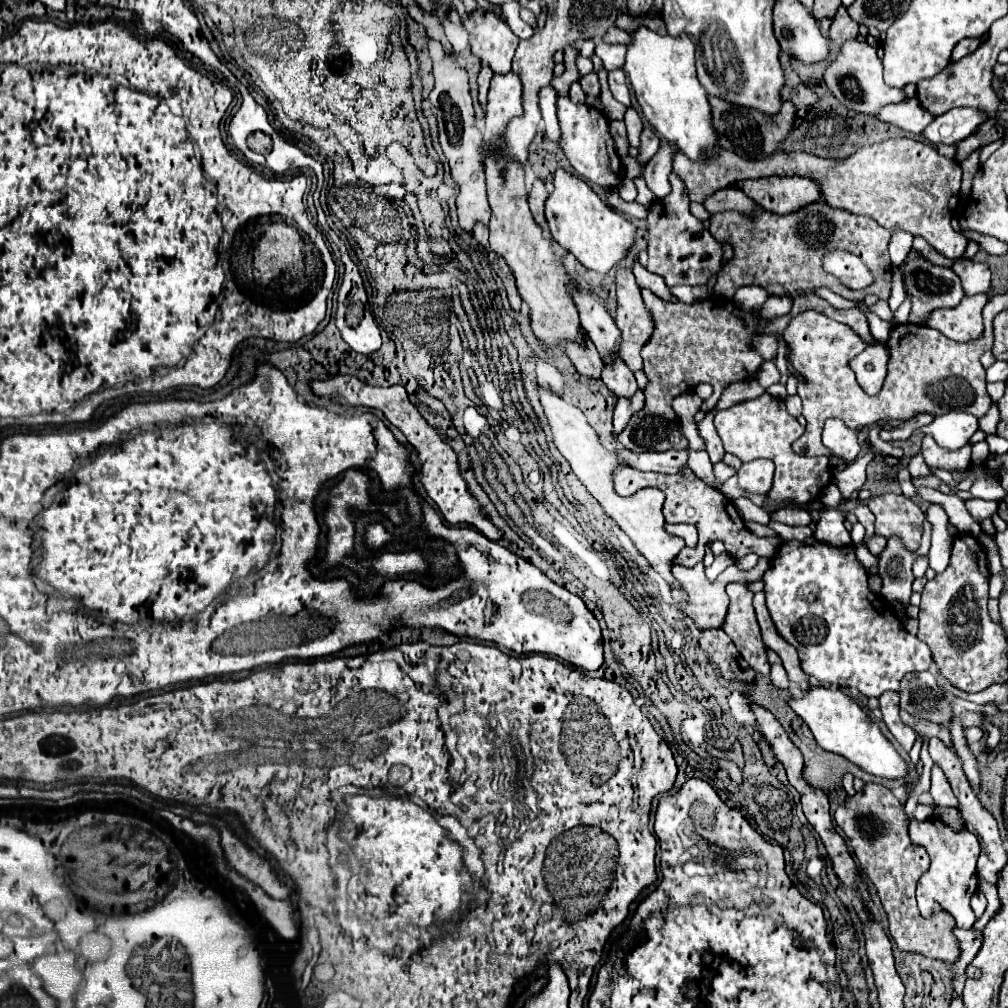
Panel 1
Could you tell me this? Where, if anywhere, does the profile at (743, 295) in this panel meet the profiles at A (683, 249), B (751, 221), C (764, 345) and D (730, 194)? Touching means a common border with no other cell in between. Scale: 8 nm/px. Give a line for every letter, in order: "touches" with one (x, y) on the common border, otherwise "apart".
A: apart
B: touches (751, 285)
C: apart
D: apart

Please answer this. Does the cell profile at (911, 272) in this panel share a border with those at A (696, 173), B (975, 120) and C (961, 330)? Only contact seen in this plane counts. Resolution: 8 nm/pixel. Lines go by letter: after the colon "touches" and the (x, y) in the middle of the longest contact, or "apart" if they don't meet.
A: touches (959, 279)
B: apart
C: touches (944, 308)

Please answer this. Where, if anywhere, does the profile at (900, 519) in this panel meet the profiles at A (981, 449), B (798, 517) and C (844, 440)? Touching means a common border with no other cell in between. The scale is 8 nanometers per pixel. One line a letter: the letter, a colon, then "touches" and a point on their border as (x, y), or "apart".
A: apart
B: apart
C: apart

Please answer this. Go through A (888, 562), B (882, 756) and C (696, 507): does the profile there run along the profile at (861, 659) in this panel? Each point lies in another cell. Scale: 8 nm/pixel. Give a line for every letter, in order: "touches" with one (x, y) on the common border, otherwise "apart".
A: touches (884, 598)
B: touches (832, 686)
C: touches (777, 549)

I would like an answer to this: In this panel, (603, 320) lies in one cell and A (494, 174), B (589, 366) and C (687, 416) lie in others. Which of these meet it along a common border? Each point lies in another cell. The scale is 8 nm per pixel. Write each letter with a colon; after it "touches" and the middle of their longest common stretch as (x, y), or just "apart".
A: touches (578, 311)
B: touches (595, 347)
C: apart

